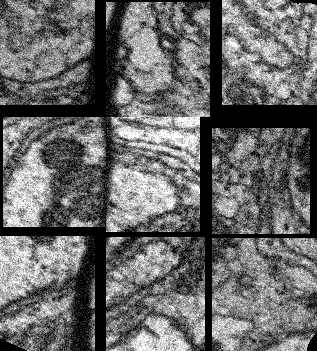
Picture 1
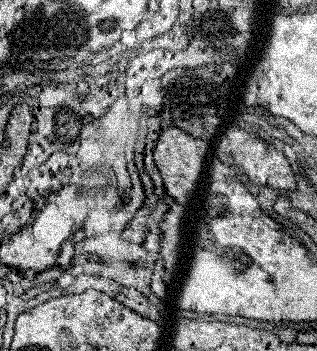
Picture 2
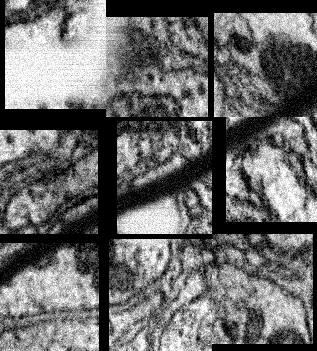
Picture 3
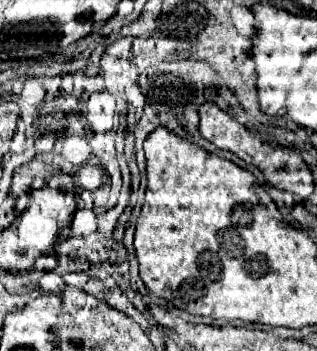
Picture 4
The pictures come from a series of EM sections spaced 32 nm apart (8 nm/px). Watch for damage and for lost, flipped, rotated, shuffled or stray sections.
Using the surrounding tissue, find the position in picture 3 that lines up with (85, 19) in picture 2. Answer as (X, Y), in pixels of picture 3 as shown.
(261, 42)

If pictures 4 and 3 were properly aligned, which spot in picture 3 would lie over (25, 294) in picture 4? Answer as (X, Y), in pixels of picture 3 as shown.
(282, 278)

